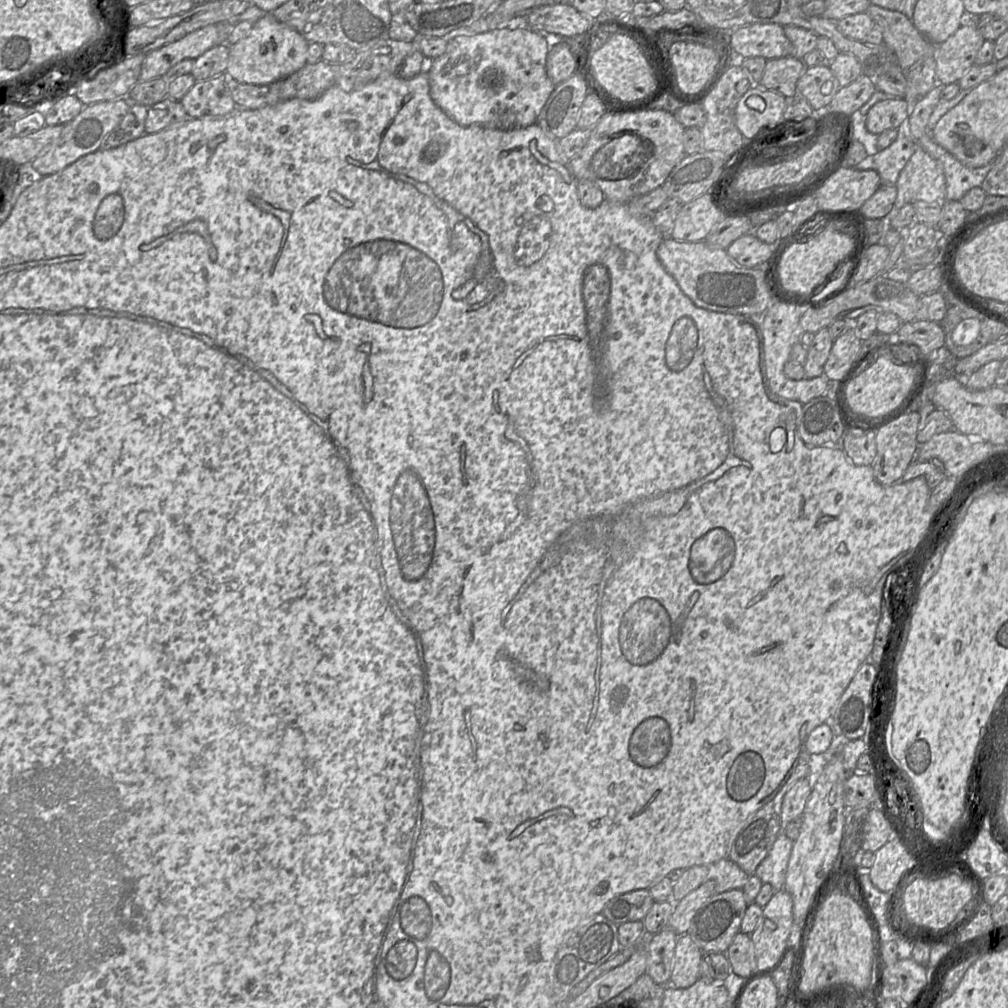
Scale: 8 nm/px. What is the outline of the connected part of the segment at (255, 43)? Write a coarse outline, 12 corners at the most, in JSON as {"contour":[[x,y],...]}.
{"contour":[[265,13],[229,45],[226,75],[266,85],[307,64],[308,42]]}

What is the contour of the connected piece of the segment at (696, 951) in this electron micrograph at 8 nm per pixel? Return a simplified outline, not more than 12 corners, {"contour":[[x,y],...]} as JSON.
{"contour":[[686,933],[677,937],[669,983],[700,979],[704,952]]}

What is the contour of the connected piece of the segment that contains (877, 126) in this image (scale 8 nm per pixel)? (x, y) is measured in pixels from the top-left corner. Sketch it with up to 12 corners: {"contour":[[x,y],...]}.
{"contour":[[888,97],[866,115],[875,135],[905,127],[911,104]]}

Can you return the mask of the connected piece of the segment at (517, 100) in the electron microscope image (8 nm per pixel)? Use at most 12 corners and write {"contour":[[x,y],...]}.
{"contour":[[509,24],[448,41],[430,95],[463,126],[524,128],[552,39]]}

